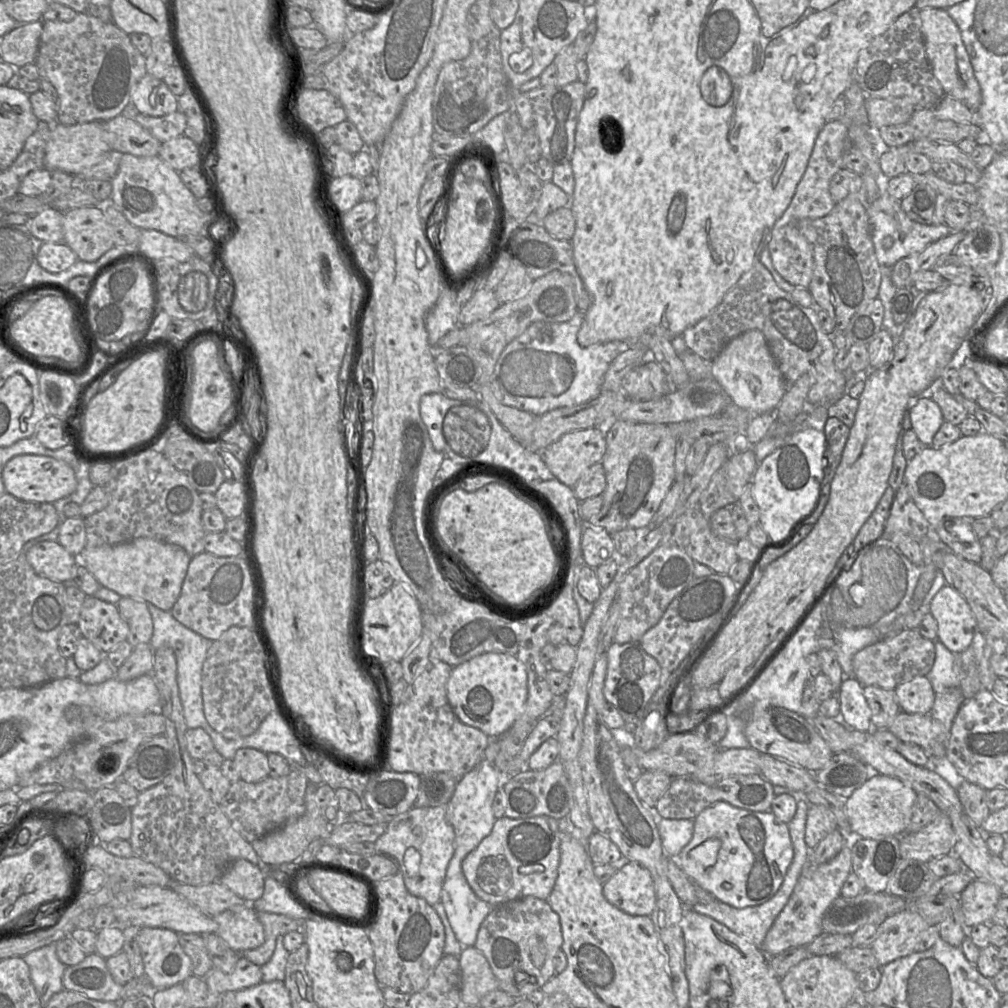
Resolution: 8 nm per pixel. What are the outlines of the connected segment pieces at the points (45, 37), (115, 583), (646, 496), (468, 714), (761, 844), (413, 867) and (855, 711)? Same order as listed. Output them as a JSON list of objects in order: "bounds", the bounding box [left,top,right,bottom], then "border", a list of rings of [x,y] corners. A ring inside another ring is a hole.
[{"bounds":[34,13,147,125],"border":[[[78,13],[71,21],[44,21],[34,63],[40,77],[47,79],[58,93],[56,122],[63,125],[107,121],[121,115],[137,83],[147,74],[146,57],[133,46],[130,35],[113,21],[103,22],[87,13]]]},{"bounds":[78,537,191,611],"border":[[[140,537],[117,545],[85,547],[78,559],[101,586],[121,597],[140,599],[170,611],[180,595],[191,557],[178,545]]]},{"bounds":[587,420,676,533],"border":[[[616,420],[605,435],[606,451],[601,460],[606,488],[603,505],[587,525],[601,527],[609,533],[626,528],[647,527],[667,492],[675,482],[676,438],[667,424],[634,423]]]},{"bounds":[446,653,528,738],"border":[[[482,653],[453,667],[446,684],[448,701],[463,723],[497,738],[522,714],[528,696],[527,679],[526,667],[516,655]]]},{"bounds":[668,801,793,908],"border":[[[718,801],[694,819],[693,837],[679,855],[668,858],[717,900],[745,908],[760,905],[776,894],[793,857],[788,825],[771,811],[755,812]]]},{"bounds":[375,805,455,906],"border":[[[446,805],[412,807],[388,820],[385,833],[375,842],[379,854],[394,859],[408,892],[433,906],[440,901],[448,864],[454,854],[455,831],[446,818]]]},{"bounds":[837,677,871,731],"border":[[[845,677],[837,692],[840,703],[841,716],[844,721],[842,725],[858,731],[871,731],[871,710],[863,694],[863,685],[855,677]]]}]

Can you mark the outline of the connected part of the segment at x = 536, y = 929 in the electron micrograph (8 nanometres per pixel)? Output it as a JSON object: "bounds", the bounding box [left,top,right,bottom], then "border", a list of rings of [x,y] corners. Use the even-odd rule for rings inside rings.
{"bounds":[474,896,563,998],"border":[[[526,896],[500,906],[494,906],[482,922],[474,947],[481,951],[490,964],[493,974],[498,980],[499,989],[514,998],[525,998],[529,993],[541,989],[555,974],[554,959],[563,944],[563,936],[558,914],[551,908],[548,901],[533,896]],[[538,942],[544,942],[546,958],[542,966],[538,967],[531,961],[531,948]]]}

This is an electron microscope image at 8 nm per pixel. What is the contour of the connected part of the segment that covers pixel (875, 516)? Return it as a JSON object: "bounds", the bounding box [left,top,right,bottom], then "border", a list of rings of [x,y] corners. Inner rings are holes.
{"bounds":[852,486,896,557],"border":[[[888,486],[879,500],[876,508],[860,528],[857,536],[852,542],[854,546],[854,557],[866,545],[871,544],[884,534],[886,520],[890,514],[892,502],[896,492]]]}

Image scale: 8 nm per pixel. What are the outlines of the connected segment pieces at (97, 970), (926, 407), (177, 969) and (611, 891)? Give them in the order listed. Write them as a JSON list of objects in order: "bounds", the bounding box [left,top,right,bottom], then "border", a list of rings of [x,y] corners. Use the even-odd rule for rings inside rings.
[{"bounds":[62,954,122,1003],"border":[[[87,954],[78,964],[66,966],[62,984],[65,990],[79,992],[97,1001],[120,1003],[122,985],[116,983],[107,969],[105,958]]]},{"bounds":[909,398,945,446],"border":[[[917,398],[910,402],[909,415],[912,430],[924,446],[932,446],[932,441],[945,421],[941,408],[931,398]]]},{"bounds":[137,927,192,989],"border":[[[157,927],[140,928],[137,943],[144,975],[154,989],[181,984],[192,975],[192,964],[178,940],[178,933]]]},{"bounds":[603,860,656,916],"border":[[[623,860],[618,871],[603,884],[605,899],[634,916],[650,916],[656,893],[650,872],[637,862]]]}]

